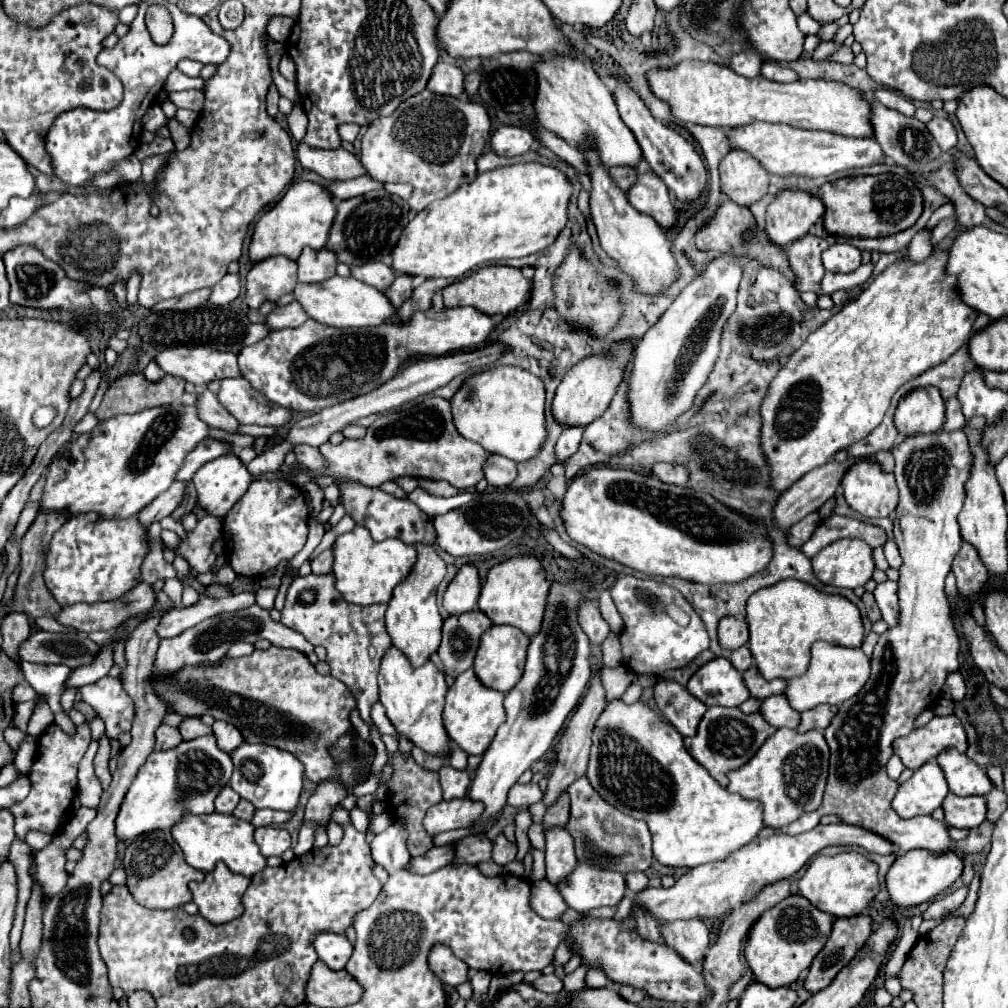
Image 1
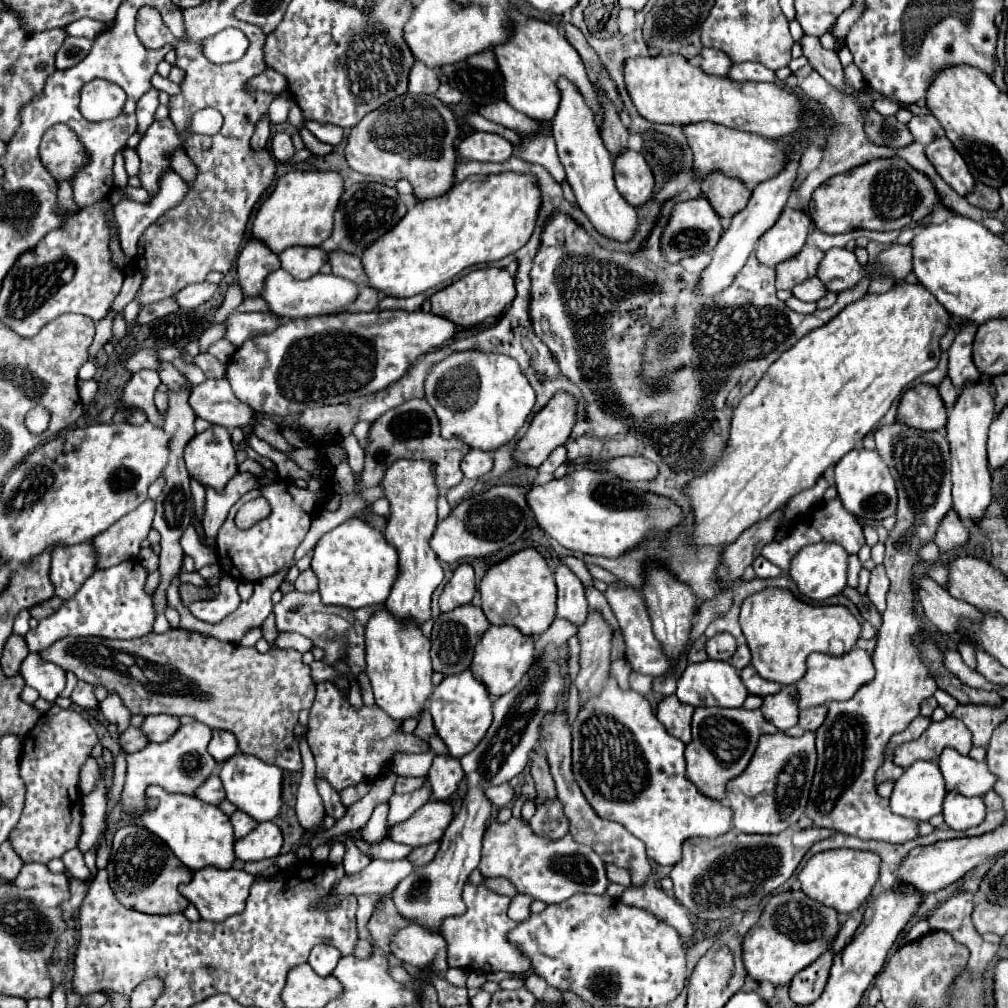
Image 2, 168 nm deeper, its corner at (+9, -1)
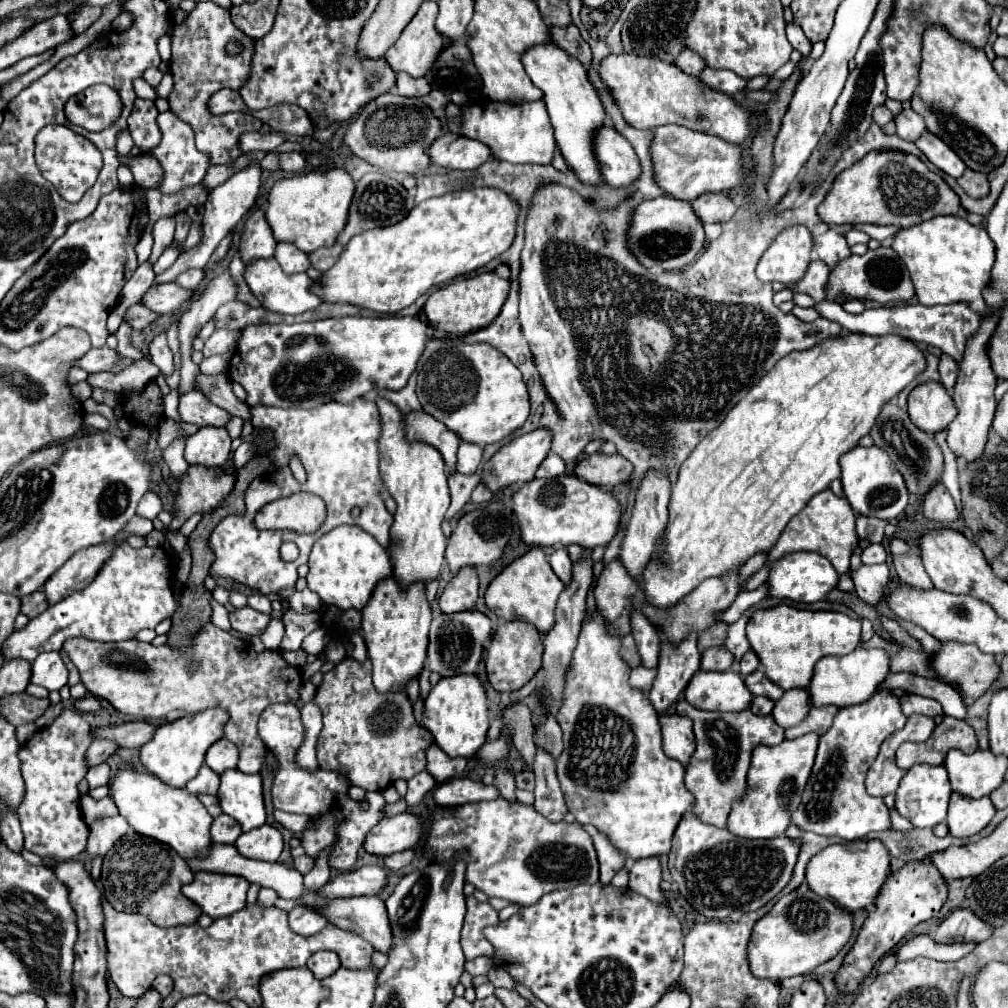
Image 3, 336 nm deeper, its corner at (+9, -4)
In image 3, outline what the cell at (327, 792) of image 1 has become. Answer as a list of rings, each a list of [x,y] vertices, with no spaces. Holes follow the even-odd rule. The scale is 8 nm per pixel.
[[[343,659],[329,673],[323,675],[323,683],[317,687],[315,705],[323,713],[323,729],[317,739],[317,761],[321,769],[343,773],[351,785],[359,785],[365,791],[383,791],[397,779],[411,779],[425,771],[425,751],[433,745],[433,737],[427,729],[419,727],[413,717],[413,707],[407,693],[377,693],[371,683],[371,663],[357,663]]]

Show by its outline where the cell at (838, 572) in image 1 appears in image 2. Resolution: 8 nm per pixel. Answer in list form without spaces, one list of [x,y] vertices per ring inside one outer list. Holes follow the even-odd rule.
[[[819,542],[819,544],[805,546],[791,560],[789,576],[797,584],[803,596],[815,602],[827,600],[835,594],[841,594],[841,590],[847,586],[847,552],[839,544],[833,544],[833,542]]]

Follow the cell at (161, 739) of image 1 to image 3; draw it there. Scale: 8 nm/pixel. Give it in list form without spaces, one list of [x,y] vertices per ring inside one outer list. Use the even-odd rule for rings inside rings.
[[[95,739],[87,751],[87,763],[89,767],[93,765],[99,765],[103,761],[107,761],[109,755],[117,753],[121,747],[115,743],[115,741],[109,741],[109,739]]]

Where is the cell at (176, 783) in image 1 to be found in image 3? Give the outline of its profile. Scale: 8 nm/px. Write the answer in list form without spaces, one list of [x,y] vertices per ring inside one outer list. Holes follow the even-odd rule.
[[[207,709],[203,713],[185,715],[173,723],[165,723],[157,729],[155,737],[141,747],[139,759],[147,773],[159,777],[165,785],[185,787],[191,777],[197,775],[203,765],[205,751],[223,737],[223,723],[227,721],[227,713],[223,709]]]

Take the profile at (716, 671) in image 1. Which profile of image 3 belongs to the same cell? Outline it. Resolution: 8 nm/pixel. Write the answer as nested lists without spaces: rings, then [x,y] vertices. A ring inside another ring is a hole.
[[[699,669],[685,689],[685,701],[705,711],[743,711],[751,699],[753,695],[737,671]]]

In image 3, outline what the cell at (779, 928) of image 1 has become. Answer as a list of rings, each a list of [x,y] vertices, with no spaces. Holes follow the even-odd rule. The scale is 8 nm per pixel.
[[[803,885],[803,895],[797,891],[783,895],[773,909],[761,917],[751,933],[747,955],[751,973],[759,979],[781,981],[795,975],[809,975],[821,963],[829,961],[849,941],[853,917],[845,909],[835,907],[831,901],[817,897]]]

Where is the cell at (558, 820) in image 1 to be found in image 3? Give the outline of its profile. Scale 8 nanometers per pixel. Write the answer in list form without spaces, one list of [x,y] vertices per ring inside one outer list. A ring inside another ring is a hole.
[[[519,703],[509,709],[505,709],[505,721],[513,729],[513,745],[523,757],[527,765],[533,765],[535,761],[535,743],[533,743],[533,715],[527,705]]]

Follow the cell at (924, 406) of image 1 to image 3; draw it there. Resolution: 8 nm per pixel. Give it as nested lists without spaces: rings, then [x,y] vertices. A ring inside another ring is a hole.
[[[931,381],[917,385],[909,393],[907,413],[911,421],[925,433],[939,433],[955,419],[955,405],[943,385]]]

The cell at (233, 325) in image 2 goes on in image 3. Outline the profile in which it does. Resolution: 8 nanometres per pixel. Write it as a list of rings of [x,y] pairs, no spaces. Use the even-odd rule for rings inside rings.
[[[217,329],[207,341],[205,341],[205,349],[203,355],[211,357],[211,355],[225,355],[235,351],[235,343],[241,339],[241,331],[235,329]]]

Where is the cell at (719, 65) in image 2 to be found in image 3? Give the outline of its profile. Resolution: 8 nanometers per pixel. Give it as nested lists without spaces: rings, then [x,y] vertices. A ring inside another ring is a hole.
[[[685,49],[685,51],[677,57],[675,65],[677,65],[679,69],[683,69],[685,73],[689,73],[689,75],[701,75],[701,71],[707,67],[705,59],[703,59],[699,53],[691,51],[691,49]]]

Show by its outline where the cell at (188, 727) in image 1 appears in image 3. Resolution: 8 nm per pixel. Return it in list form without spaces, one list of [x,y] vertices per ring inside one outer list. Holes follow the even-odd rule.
[[[125,721],[121,725],[93,729],[93,735],[117,741],[119,745],[129,747],[129,749],[139,749],[153,739],[155,731],[157,731],[157,725],[149,721]]]

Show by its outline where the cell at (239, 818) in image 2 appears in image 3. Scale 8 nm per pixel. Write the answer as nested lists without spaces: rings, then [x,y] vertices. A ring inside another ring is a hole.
[[[225,813],[215,817],[211,825],[213,843],[235,843],[239,835],[241,835],[241,825],[233,817],[227,817]]]

